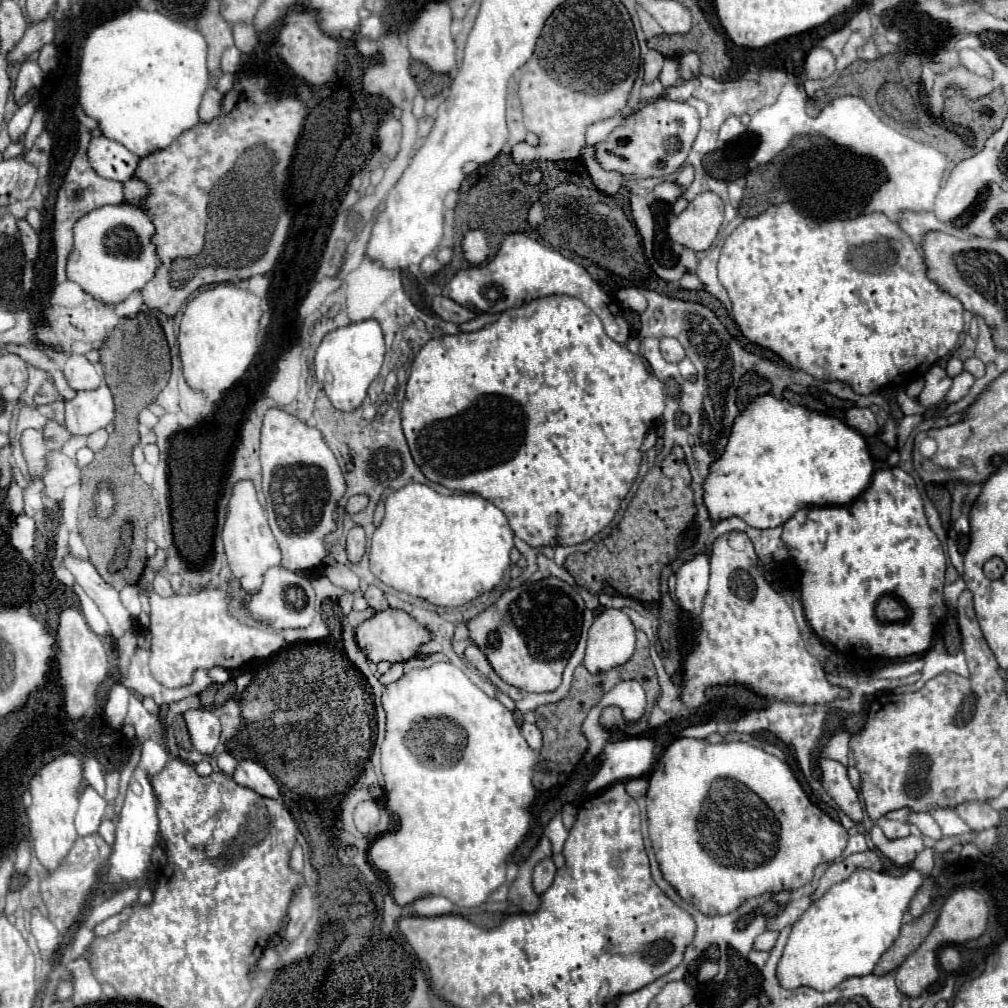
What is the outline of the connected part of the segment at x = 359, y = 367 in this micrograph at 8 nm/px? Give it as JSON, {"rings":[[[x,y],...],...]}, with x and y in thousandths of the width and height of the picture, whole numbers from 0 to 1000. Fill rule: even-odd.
{"rings":[[[373,317],[351,319],[335,327],[329,327],[321,333],[319,341],[313,347],[312,365],[313,365],[313,375],[319,379],[319,385],[325,391],[331,405],[347,409],[359,401],[365,383],[377,371],[381,349],[383,349],[381,331]]]}

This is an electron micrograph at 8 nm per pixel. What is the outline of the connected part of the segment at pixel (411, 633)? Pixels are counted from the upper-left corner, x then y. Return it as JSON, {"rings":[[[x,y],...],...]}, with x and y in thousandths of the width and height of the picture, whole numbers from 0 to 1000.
{"rings":[[[383,603],[379,607],[373,607],[369,613],[361,615],[355,623],[353,623],[353,639],[355,643],[371,657],[403,657],[407,653],[411,653],[417,645],[419,639],[425,639],[427,637],[427,627],[417,619],[413,617],[407,609],[403,609],[401,605],[397,603]]]}

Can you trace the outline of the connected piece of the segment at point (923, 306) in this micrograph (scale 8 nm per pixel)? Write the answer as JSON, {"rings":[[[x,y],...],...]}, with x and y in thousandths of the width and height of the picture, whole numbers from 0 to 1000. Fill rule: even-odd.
{"rings":[[[776,200],[772,204],[764,204],[758,212],[750,216],[738,218],[718,240],[712,260],[712,276],[716,284],[722,288],[724,300],[726,300],[726,312],[730,321],[734,323],[736,331],[758,345],[768,347],[774,355],[778,355],[786,365],[798,367],[806,371],[812,377],[833,377],[845,383],[849,391],[863,391],[879,381],[903,381],[915,371],[921,369],[925,361],[929,361],[933,355],[937,355],[946,343],[950,341],[950,333],[956,325],[956,306],[954,302],[935,290],[925,278],[919,276],[919,266],[913,248],[907,244],[903,234],[889,222],[879,216],[879,212],[853,212],[845,218],[808,218],[804,214],[798,214],[792,210],[786,200]]]}

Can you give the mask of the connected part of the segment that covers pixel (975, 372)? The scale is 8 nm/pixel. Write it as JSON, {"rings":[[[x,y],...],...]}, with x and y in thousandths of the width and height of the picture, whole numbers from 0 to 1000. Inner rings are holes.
{"rings":[[[960,355],[960,357],[956,359],[956,367],[962,369],[966,375],[976,373],[976,361],[974,361],[970,355]]]}

